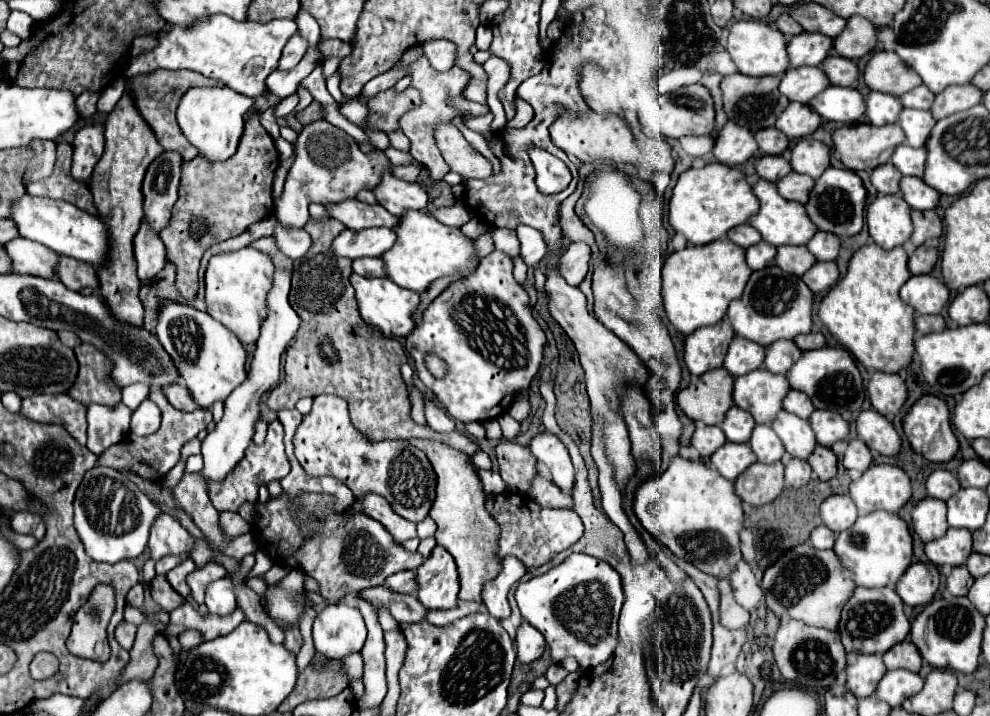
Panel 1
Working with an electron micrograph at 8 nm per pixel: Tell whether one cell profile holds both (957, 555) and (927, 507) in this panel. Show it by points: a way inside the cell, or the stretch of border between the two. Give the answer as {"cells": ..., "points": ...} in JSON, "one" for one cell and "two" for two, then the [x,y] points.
{"cells":"two","points":[[925,544],[928,541],[933,541],[934,539],[939,539],[940,537],[943,537],[949,528]]}

